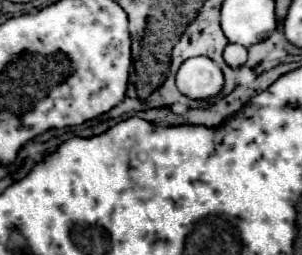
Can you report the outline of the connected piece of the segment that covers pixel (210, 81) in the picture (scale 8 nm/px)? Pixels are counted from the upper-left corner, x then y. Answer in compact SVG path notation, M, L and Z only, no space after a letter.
M191 57L177 71L177 87L191 99L215 97L223 87L223 73L209 57Z

